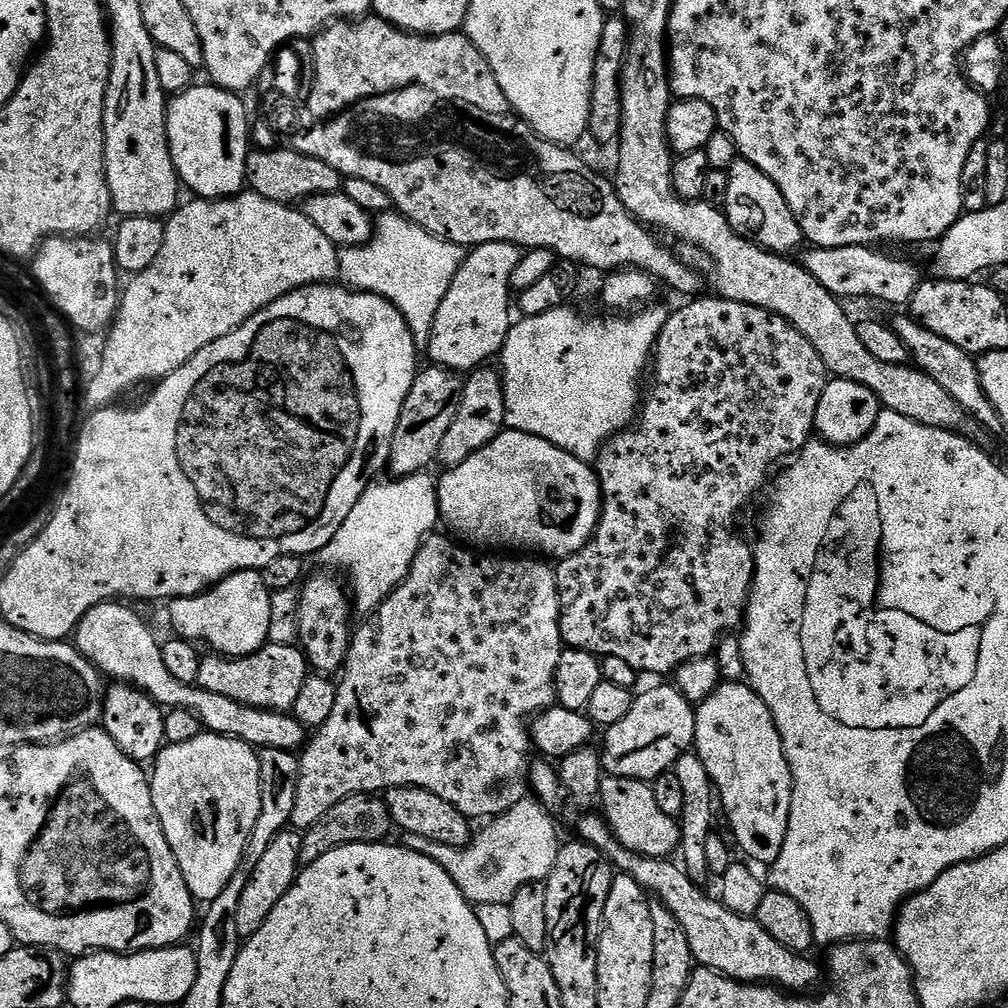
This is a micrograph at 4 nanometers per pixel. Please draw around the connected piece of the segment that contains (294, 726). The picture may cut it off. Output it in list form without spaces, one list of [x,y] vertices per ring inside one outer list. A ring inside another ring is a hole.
[[[105,602],[94,606],[80,619],[74,633],[74,647],[92,661],[105,677],[113,676],[113,681],[131,684],[133,688],[145,692],[161,708],[184,708],[193,712],[207,731],[241,740],[257,750],[277,748],[296,752],[303,749],[306,729],[295,716],[246,706],[242,702],[234,702],[234,698],[226,698],[226,694],[214,694],[196,684],[178,682],[178,678],[166,670],[160,646],[161,641],[156,640],[147,622],[124,602]]]

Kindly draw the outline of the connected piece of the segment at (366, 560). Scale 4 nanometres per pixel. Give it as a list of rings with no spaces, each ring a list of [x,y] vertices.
[[[423,471],[413,476],[387,478],[381,484],[369,484],[362,498],[354,502],[354,510],[346,514],[346,522],[338,526],[334,538],[330,538],[328,545],[319,552],[318,560],[329,564],[332,567],[329,569],[348,572],[357,613],[376,611],[377,606],[408,577],[422,542],[433,535],[435,528],[432,527],[440,520],[440,503],[436,497],[437,481],[428,475]]]

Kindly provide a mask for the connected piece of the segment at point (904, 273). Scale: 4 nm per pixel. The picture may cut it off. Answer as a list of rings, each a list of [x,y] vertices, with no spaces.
[[[859,244],[858,246],[842,246],[841,248],[817,248],[815,246],[809,247],[807,249],[809,252],[802,257],[802,263],[804,268],[810,273],[814,274],[814,278],[818,278],[818,282],[822,282],[822,286],[826,286],[826,290],[830,290],[830,294],[834,294],[838,298],[845,298],[844,296],[853,296],[854,299],[860,300],[863,296],[869,296],[872,300],[881,300],[884,304],[904,304],[907,305],[912,299],[914,290],[918,290],[922,279],[922,273],[920,273],[920,268],[916,264],[911,264],[908,260],[895,260],[892,256],[887,256],[886,253],[880,252],[884,250],[877,250],[875,247]]]

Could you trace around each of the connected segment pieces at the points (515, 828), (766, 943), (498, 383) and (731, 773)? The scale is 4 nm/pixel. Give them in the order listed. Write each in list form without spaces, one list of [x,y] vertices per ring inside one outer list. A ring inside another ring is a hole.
[[[525,798],[518,806],[510,806],[500,816],[489,819],[484,829],[477,831],[464,848],[446,846],[442,842],[430,842],[430,838],[418,838],[418,834],[403,833],[403,847],[431,858],[454,878],[454,886],[476,908],[478,922],[486,930],[486,938],[493,946],[514,937],[514,921],[508,903],[527,884],[547,881],[554,870],[554,862],[562,847],[562,839],[556,833],[556,824],[547,807],[535,798]]]
[[[595,815],[581,818],[579,839],[608,857],[617,873],[634,878],[634,882],[641,884],[649,894],[655,896],[656,892],[655,899],[665,904],[674,918],[678,918],[682,930],[686,930],[693,961],[699,967],[712,968],[744,984],[779,986],[789,994],[808,994],[821,987],[822,968],[808,960],[812,958],[794,950],[786,950],[782,942],[774,942],[774,938],[762,930],[756,919],[734,914],[715,895],[707,896],[705,889],[695,884],[679,863],[671,864],[673,861],[668,858],[655,860],[649,856],[639,856],[624,848],[616,840],[603,815]]]
[[[481,366],[465,379],[462,398],[458,406],[458,414],[454,414],[454,422],[450,422],[450,430],[446,430],[446,438],[442,438],[442,446],[438,446],[437,461],[445,469],[458,466],[470,458],[482,446],[486,446],[499,432],[505,431],[506,398],[501,373],[492,366]]]
[[[721,682],[710,698],[695,705],[695,711],[697,730],[694,751],[702,758],[716,785],[719,807],[728,815],[728,824],[741,850],[749,856],[747,859],[771,866],[782,854],[792,801],[792,771],[778,734],[778,726],[774,726],[774,718],[766,702],[762,702],[760,695],[744,682]]]

